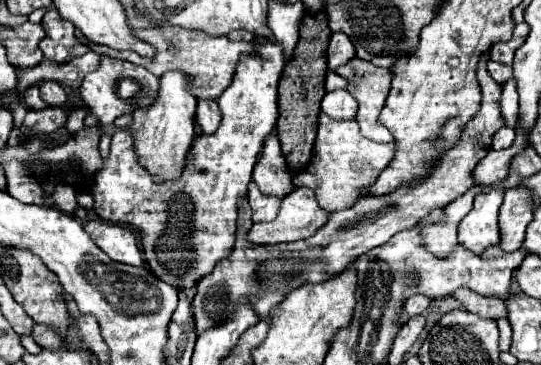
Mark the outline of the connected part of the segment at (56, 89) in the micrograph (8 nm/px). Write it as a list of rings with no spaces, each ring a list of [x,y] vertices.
[[[43,81],[39,85],[39,91],[41,91],[41,97],[49,105],[65,105],[67,99],[69,99],[67,93],[65,93],[65,89],[59,83],[55,83],[55,81]]]

